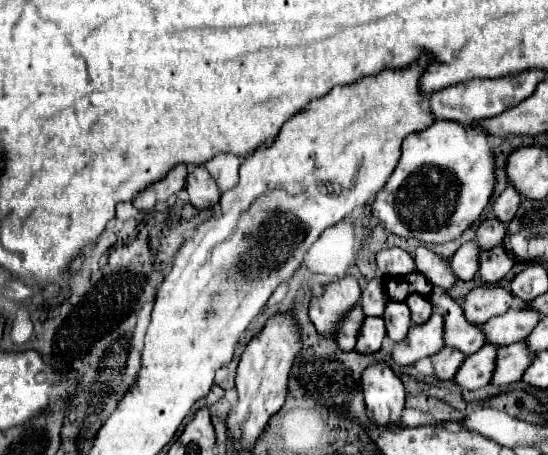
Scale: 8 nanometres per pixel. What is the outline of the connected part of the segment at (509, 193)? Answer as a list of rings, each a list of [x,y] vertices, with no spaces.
[[[508,186],[508,188],[494,200],[490,212],[494,214],[496,220],[500,220],[502,224],[506,224],[506,222],[510,222],[510,218],[514,218],[514,212],[518,210],[520,200],[522,200],[522,198],[518,196],[518,192],[514,192],[514,188]]]

